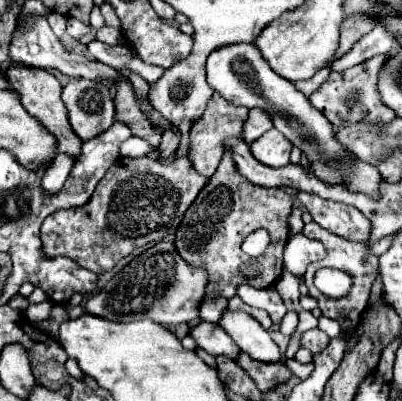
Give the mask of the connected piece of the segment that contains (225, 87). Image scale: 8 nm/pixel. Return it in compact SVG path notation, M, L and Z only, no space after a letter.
M254 42L250 44L230 44L224 48L212 50L210 58L206 60L206 78L208 84L224 96L234 106L246 106L246 108L262 108L274 116L274 124L278 132L282 132L294 146L302 148L306 158L310 160L314 174L328 180L330 184L348 184L352 190L368 192L370 196L376 196L376 188L380 184L380 172L372 166L344 166L346 162L354 162L340 144L336 144L336 138L332 136L330 122L308 104L308 98L296 90L296 86L290 80L284 80L278 76L266 60L260 56Z

